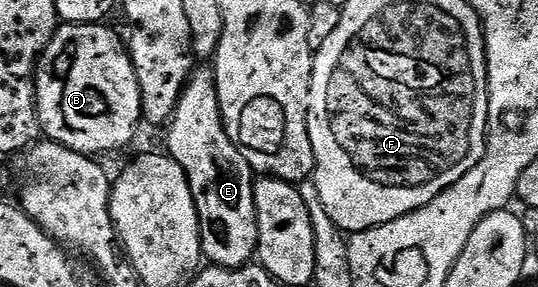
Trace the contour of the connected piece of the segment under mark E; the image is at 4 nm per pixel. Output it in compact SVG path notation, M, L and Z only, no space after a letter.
M203 66L192 72L165 131L166 151L180 164L191 184L199 215L202 255L212 265L221 268L242 268L244 264L252 263L259 247L255 212L256 177L225 130L215 73L210 67Z

